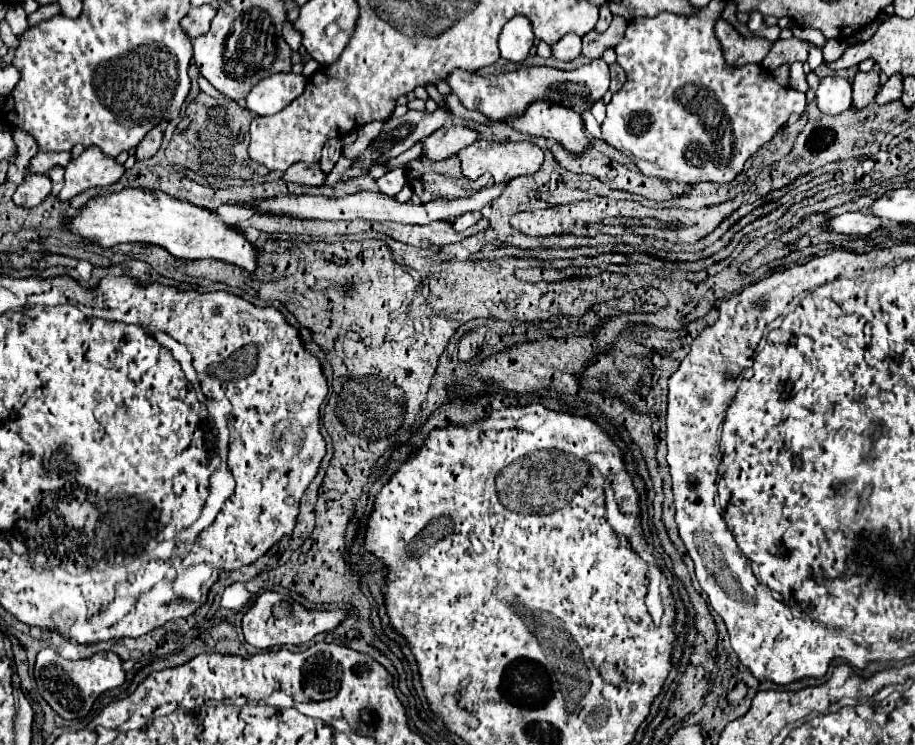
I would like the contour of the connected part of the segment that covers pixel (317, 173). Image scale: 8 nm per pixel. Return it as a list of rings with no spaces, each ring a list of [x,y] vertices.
[[[293,164],[285,170],[283,174],[285,182],[297,182],[297,184],[305,184],[305,186],[319,186],[325,180],[325,174],[321,172],[319,164]]]

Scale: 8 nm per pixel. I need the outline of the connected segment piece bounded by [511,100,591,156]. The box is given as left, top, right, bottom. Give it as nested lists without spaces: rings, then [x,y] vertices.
[[[545,100],[533,102],[523,116],[511,120],[511,126],[523,134],[553,138],[571,156],[581,156],[591,146],[583,132],[581,114],[557,104],[545,104]]]

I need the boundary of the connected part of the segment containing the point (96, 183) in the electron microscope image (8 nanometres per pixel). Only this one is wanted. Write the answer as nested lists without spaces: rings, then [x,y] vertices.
[[[87,148],[79,158],[65,166],[63,188],[57,198],[65,202],[89,188],[111,186],[121,178],[123,172],[125,168],[117,164],[115,158],[105,156],[99,148]]]

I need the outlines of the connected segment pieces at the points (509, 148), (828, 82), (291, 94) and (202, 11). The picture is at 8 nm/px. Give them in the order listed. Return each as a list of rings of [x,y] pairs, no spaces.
[[[477,140],[459,152],[459,160],[461,160],[461,172],[465,174],[465,178],[477,180],[481,174],[489,172],[493,176],[495,184],[501,184],[501,182],[509,182],[517,176],[533,176],[543,164],[543,150],[539,150],[531,142],[499,144],[499,142],[489,142],[489,140]]]
[[[841,76],[821,78],[815,102],[823,114],[831,114],[831,116],[849,110],[851,108],[851,82]]]
[[[273,74],[263,78],[253,86],[247,100],[247,110],[257,116],[271,116],[289,106],[305,88],[305,78],[301,74]]]
[[[203,4],[199,8],[191,8],[189,14],[181,20],[181,28],[185,30],[185,34],[195,40],[197,36],[205,34],[209,30],[209,24],[215,16],[215,10],[209,4]]]

